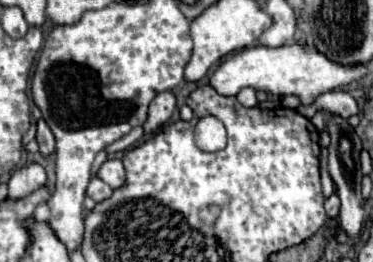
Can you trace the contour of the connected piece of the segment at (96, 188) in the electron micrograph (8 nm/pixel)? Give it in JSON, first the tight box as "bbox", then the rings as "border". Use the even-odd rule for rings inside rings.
{"bbox":[87,177,113,203],"border":[[[93,177],[91,183],[89,183],[89,187],[87,187],[87,195],[93,201],[97,201],[97,203],[103,201],[103,199],[107,199],[111,193],[113,193],[113,189],[107,183],[103,183],[99,177]]]}

